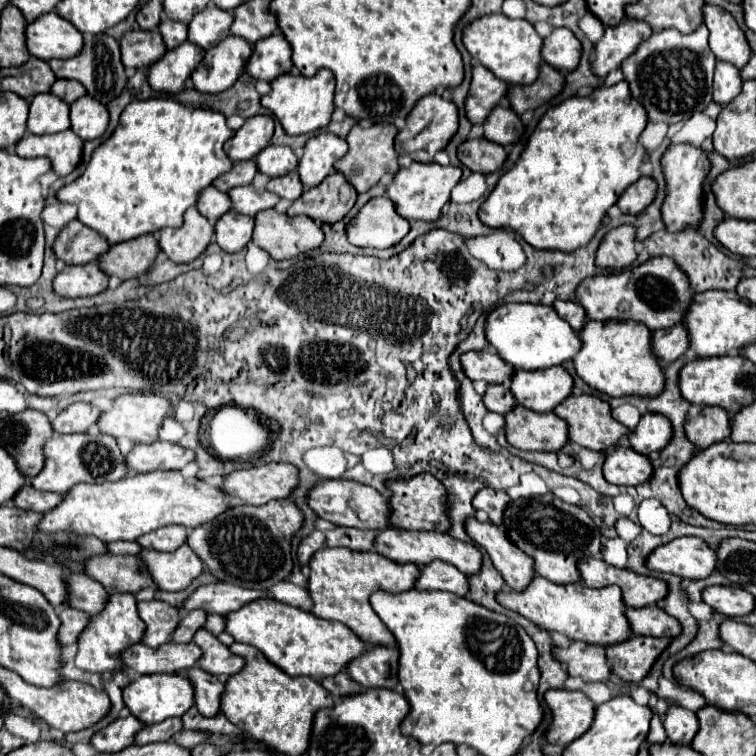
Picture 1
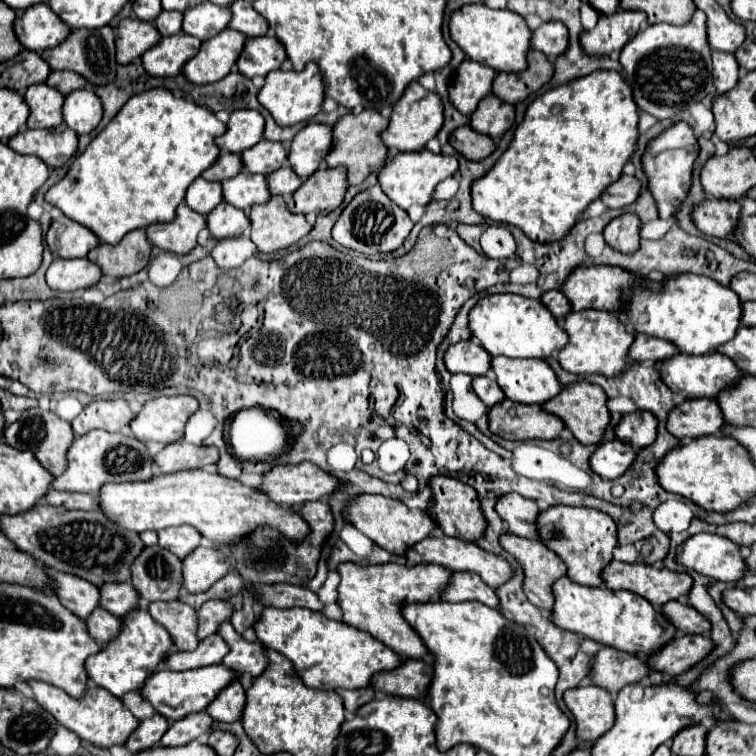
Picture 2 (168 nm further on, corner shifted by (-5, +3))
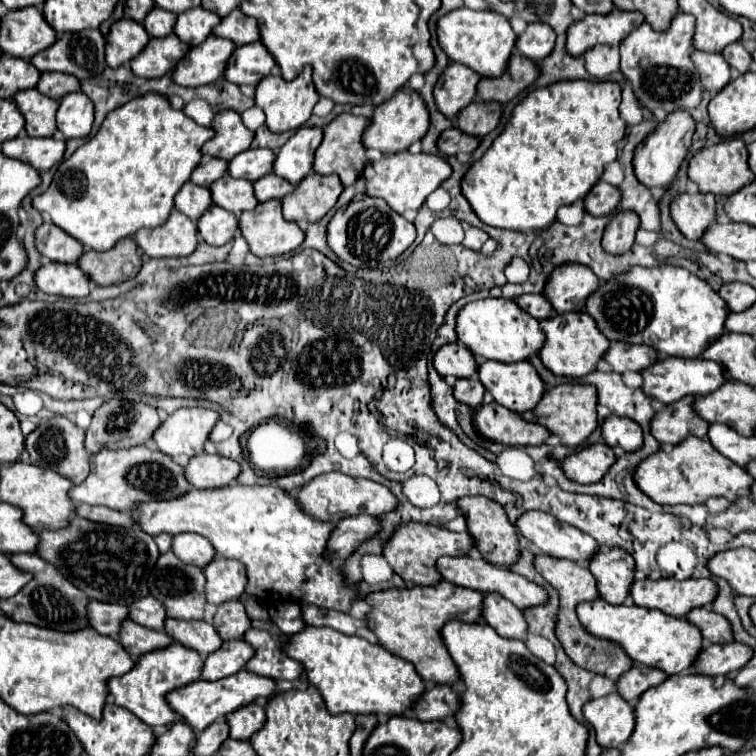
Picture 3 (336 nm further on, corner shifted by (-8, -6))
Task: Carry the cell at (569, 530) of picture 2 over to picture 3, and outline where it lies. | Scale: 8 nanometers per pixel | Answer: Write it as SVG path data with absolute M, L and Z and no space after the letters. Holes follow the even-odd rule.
M614 546L608 552L600 548L588 560L588 570L596 578L598 594L608 604L622 604L628 596L628 582L634 578L634 558Z

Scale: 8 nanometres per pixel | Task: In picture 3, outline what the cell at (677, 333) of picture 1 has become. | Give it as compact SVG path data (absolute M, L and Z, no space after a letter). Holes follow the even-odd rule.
M612 342L608 354L604 354L604 360L612 364L612 368L618 374L622 374L628 370L642 372L652 364L656 364L660 358L658 358L658 352L652 350L650 346L636 346L630 342Z

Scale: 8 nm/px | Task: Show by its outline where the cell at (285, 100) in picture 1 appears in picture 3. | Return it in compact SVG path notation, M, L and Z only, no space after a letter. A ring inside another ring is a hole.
M304 68L302 74L298 78L294 78L292 82L286 82L282 76L268 76L264 78L258 86L256 86L256 106L264 110L266 114L266 126L272 132L288 132L288 130L296 130L300 126L306 124L306 120L312 116L312 108L316 106L316 102L320 100L314 82L312 82L312 68Z

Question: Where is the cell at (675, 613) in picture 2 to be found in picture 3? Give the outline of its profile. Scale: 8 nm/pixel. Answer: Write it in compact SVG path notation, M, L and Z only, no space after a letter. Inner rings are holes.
M694 608L686 614L686 620L694 624L702 638L704 644L726 644L732 642L732 628L726 618L722 618L716 612L710 612L708 608Z

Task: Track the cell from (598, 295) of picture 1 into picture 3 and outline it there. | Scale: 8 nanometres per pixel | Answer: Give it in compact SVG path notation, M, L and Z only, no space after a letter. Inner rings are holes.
M560 266L548 278L544 296L552 302L556 314L582 312L586 300L598 292L598 278L588 266Z

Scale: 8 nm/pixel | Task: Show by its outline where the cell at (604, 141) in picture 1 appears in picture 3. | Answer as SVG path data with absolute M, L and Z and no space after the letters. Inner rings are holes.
M564 80L548 88L530 92L512 112L504 132L494 140L490 150L474 162L462 178L462 194L476 216L494 228L504 230L548 230L558 218L558 208L584 200L600 180L606 164L618 158L618 142L626 136L626 122L620 116L620 84L598 80Z

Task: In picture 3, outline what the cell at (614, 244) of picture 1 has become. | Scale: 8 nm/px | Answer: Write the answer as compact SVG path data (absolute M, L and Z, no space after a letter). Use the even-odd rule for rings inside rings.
M618 212L604 230L602 248L608 254L626 254L634 246L636 230L640 228L640 218L632 212Z

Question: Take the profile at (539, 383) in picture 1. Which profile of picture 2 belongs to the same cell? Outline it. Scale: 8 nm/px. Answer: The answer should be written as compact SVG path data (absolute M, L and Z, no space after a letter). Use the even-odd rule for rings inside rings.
M491 357L491 371L495 373L505 397L515 403L541 405L561 391L553 369L545 361Z

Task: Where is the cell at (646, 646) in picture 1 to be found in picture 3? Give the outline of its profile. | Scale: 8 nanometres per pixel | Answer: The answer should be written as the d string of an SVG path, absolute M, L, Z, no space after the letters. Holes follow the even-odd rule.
M710 644L696 656L692 668L704 676L726 676L732 670L740 670L752 658L752 650L744 644Z

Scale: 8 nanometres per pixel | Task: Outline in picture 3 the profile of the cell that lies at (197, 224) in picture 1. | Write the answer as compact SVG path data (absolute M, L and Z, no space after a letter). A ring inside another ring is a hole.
M174 210L164 226L136 232L138 248L152 258L190 256L198 246L198 228L186 214Z

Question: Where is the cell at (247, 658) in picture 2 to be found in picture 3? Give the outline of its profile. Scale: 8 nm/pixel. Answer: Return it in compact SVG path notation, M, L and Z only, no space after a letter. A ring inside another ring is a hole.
M250 628L244 640L254 648L254 656L246 662L244 670L272 680L296 680L302 674L302 664L282 652L282 636L270 636L268 630Z

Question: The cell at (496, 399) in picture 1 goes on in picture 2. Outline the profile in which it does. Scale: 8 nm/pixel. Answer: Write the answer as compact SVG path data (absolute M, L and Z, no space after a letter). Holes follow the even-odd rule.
M491 375L473 377L471 387L473 387L473 391L477 393L477 397L479 397L487 407L493 407L497 401L503 401L503 399L505 399L505 395L501 393L497 381L495 381Z

